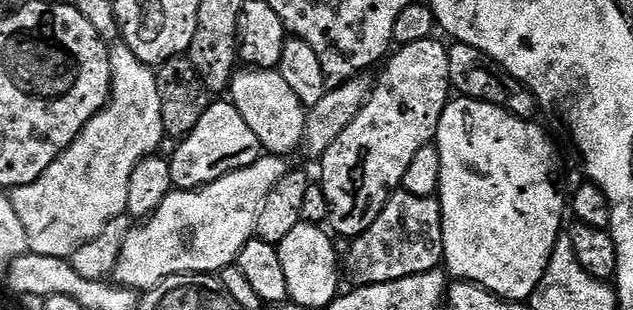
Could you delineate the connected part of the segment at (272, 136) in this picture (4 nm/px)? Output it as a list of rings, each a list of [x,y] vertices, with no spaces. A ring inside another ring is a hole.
[[[245,68],[233,73],[229,84],[228,99],[243,114],[243,122],[255,130],[262,149],[275,156],[288,157],[302,147],[305,139],[306,109],[301,107],[298,96],[287,86],[281,73],[271,68]]]

